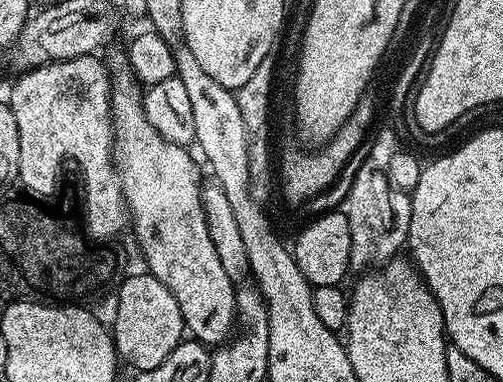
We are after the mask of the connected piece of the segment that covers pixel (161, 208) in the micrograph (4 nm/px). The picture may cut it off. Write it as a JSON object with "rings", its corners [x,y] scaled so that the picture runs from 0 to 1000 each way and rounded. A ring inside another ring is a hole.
{"rings":[[[256,181],[227,183],[223,194],[225,223],[219,228],[219,312],[227,317],[227,440],[235,450],[235,469],[243,484],[243,508],[250,516],[250,547],[254,552],[256,579],[266,592],[266,613],[274,620],[274,644],[282,652],[282,675],[290,683],[288,704],[310,733],[318,733],[318,743],[326,743],[326,754],[334,754],[334,764],[342,764],[342,775],[350,775],[350,796],[358,796],[358,827],[362,830],[362,851],[372,866],[378,864],[388,887],[400,895],[412,911],[431,908],[435,901],[447,898],[459,882],[461,866],[469,853],[469,825],[465,819],[465,764],[467,741],[457,736],[453,712],[445,712],[445,691],[437,691],[437,670],[429,670],[429,649],[421,639],[421,618],[414,618],[414,586],[406,576],[406,545],[402,542],[402,490],[406,469],[394,458],[394,435],[386,427],[380,398],[368,382],[352,382],[334,366],[326,366],[326,356],[318,356],[318,346],[310,346],[310,335],[302,335],[302,325],[294,325],[294,304],[286,304],[286,272],[282,270],[284,228],[272,204],[258,191]]]}

